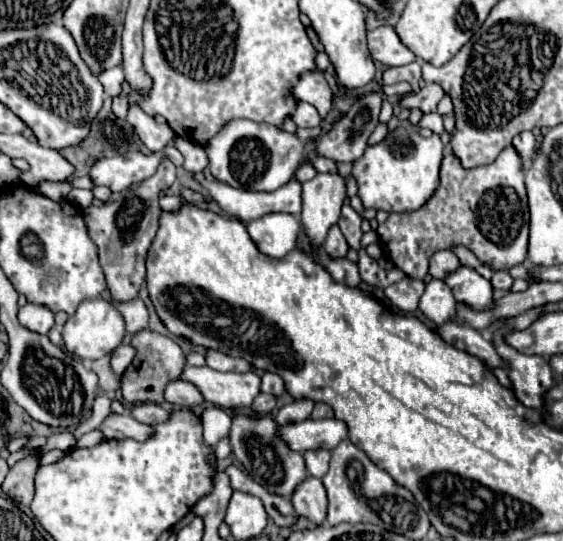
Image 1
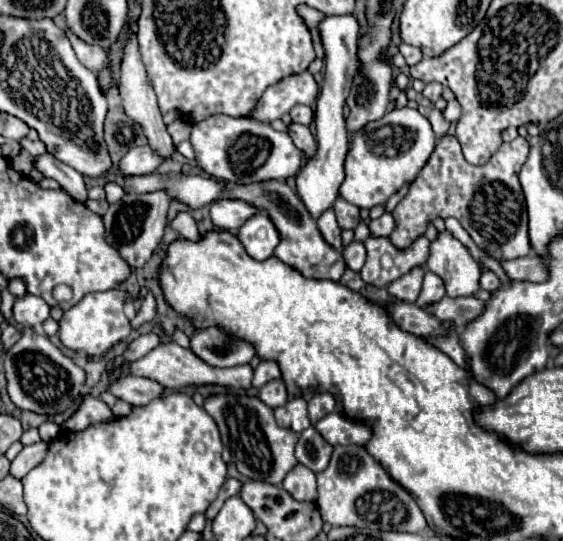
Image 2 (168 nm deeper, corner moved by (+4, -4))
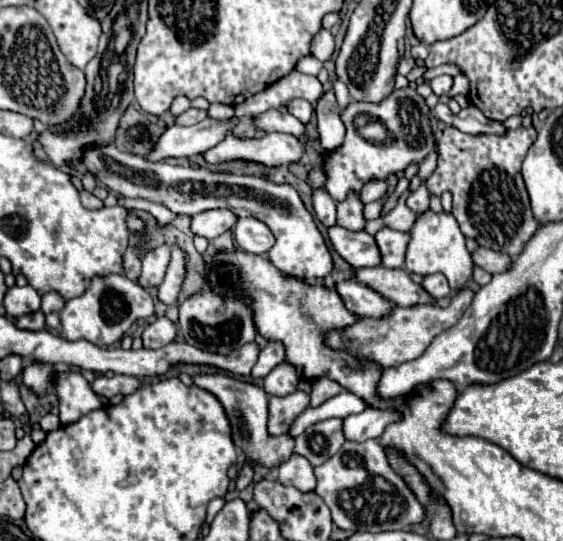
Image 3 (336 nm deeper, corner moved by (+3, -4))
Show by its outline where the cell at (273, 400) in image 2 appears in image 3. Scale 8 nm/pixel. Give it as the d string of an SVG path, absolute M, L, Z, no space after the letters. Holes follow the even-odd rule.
M283 361L281 365L277 365L277 367L265 377L263 389L265 389L267 395L277 395L277 397L281 397L281 395L289 395L289 393L297 391L299 381L301 381L301 377L297 375L295 367L289 365L287 361Z

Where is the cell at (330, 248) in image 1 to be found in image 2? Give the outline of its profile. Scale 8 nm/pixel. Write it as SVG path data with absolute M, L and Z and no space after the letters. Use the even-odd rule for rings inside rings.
M330 207L330 209L326 209L320 217L318 217L318 227L320 227L320 231L322 231L322 237L328 241L328 245L332 245L334 249L342 249L342 237L340 237L340 233L342 233L342 229L338 227L338 223L336 223L336 217L334 217L334 209Z

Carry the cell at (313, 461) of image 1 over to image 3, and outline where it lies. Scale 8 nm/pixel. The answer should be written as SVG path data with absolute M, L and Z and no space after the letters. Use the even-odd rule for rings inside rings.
M325 419L295 437L295 453L317 467L325 463L325 459L331 459L343 443L345 437L341 431L341 419Z

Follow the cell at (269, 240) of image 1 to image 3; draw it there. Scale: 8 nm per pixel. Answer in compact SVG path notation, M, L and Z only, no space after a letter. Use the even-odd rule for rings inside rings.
M253 217L239 219L233 229L233 237L241 251L249 251L255 255L265 255L275 243L275 237L269 227Z

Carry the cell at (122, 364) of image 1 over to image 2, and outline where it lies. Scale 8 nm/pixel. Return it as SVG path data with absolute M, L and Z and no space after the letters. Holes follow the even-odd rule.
M156 333L140 335L140 337L136 337L136 339L128 345L128 349L126 349L126 353L124 353L124 359L140 359L140 357L144 357L148 351L156 349L158 345L160 345L160 335L156 335Z

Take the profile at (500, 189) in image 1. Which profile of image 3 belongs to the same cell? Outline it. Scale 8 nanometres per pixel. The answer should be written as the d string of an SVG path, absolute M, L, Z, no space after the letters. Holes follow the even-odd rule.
M445 127L441 139L435 145L437 151L437 167L431 173L431 177L425 181L429 195L443 195L449 191L453 195L453 217L457 219L461 231L465 237L475 239L481 247L489 247L493 251L507 253L511 257L517 257L525 243L535 235L539 223L533 219L527 189L521 177L521 163L525 159L525 153L537 139L537 131L533 127L525 129L519 127L515 131L509 131L505 137L497 135L467 135L461 133L455 127Z

